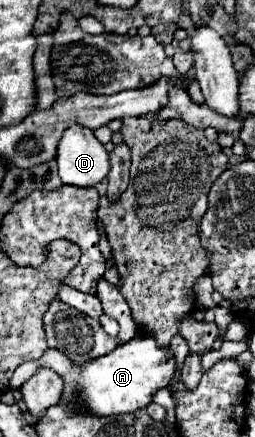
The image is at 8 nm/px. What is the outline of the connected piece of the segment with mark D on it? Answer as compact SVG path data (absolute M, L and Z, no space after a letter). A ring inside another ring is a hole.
M73 123L57 147L59 177L65 185L93 187L109 173L109 155L91 129Z

